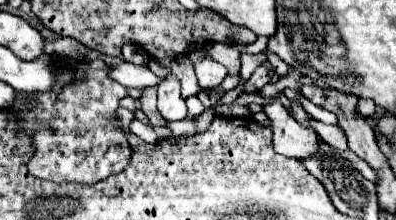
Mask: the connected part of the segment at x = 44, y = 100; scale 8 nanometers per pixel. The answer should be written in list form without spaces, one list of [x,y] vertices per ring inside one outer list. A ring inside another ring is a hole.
[[[93,60],[83,68],[85,80],[73,80],[73,84],[67,86],[59,80],[51,94],[29,96],[35,104],[29,112],[17,112],[19,124],[33,136],[35,154],[29,162],[29,170],[35,178],[95,184],[111,174],[119,174],[131,160],[131,148],[115,120],[119,100],[127,96],[125,86],[107,78],[109,66],[103,60]],[[49,126],[53,126],[53,130],[49,130]]]

